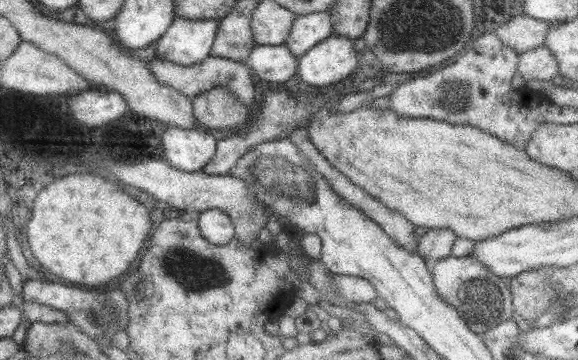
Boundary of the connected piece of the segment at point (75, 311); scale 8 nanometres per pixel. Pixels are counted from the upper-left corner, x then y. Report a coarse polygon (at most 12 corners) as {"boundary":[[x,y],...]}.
{"boundary":[[26,280],[21,297],[62,311],[82,334],[111,340],[127,326],[120,289]]}

